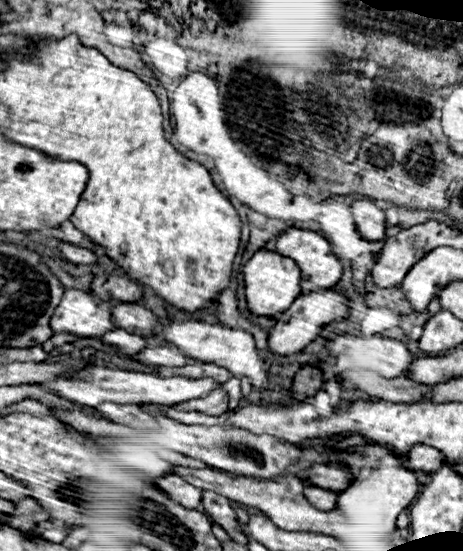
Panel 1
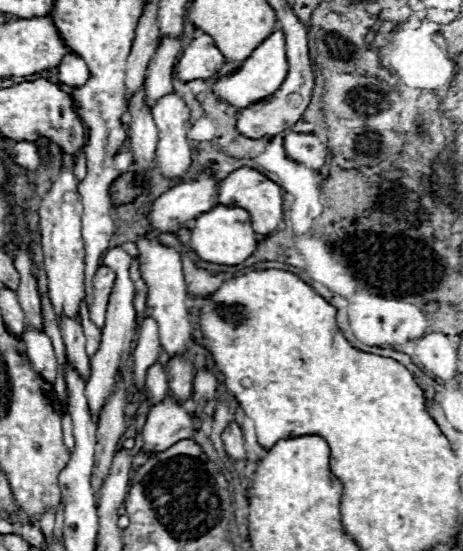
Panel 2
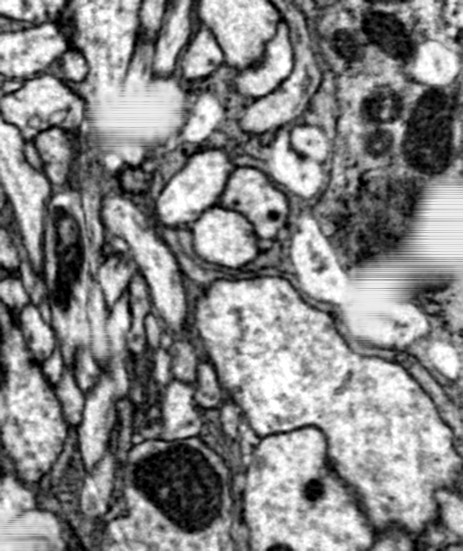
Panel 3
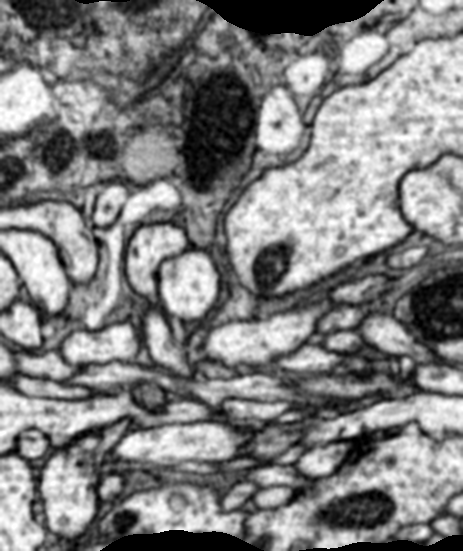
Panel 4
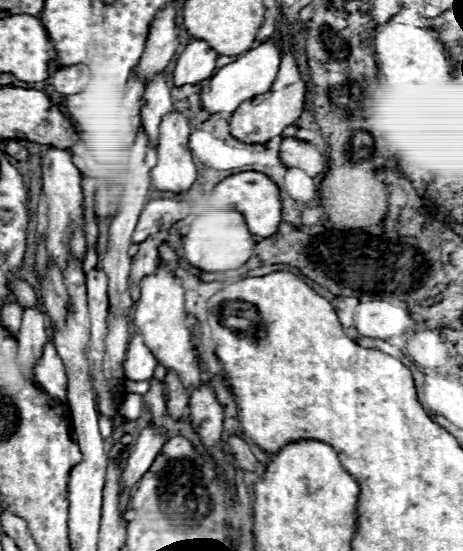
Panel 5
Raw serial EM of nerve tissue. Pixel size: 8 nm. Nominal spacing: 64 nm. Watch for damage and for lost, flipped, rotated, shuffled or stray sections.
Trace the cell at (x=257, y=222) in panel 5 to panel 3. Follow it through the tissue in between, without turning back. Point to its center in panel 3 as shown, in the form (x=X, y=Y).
(x=249, y=192)

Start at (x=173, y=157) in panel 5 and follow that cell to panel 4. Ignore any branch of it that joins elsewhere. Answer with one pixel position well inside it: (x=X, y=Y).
(x=122, y=341)

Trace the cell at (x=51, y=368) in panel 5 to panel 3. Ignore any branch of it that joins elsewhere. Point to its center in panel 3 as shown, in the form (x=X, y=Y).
(x=40, y=339)

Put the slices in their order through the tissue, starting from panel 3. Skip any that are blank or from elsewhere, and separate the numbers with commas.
3, 1, 2, 4, 5

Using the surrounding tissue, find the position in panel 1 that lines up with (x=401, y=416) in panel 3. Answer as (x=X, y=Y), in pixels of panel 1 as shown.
(x=107, y=98)

